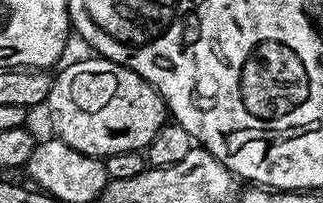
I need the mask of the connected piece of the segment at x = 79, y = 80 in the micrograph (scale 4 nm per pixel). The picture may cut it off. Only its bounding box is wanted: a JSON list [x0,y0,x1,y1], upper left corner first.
[47,58,167,157]

